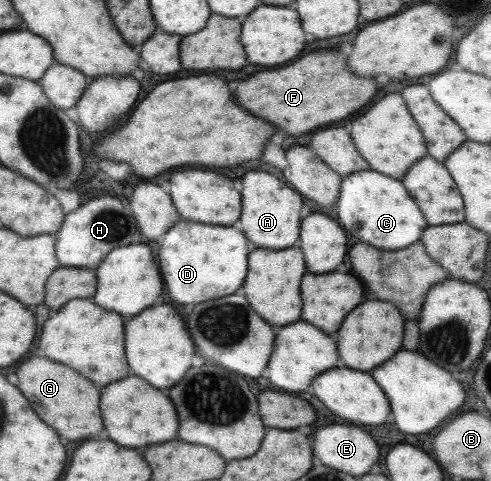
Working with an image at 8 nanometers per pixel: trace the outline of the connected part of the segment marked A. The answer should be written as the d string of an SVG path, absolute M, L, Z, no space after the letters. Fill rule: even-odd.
M260 170L246 172L242 176L242 186L242 212L232 226L240 230L256 248L290 248L298 240L298 212L302 206L302 196L288 188L284 182L280 182L276 176Z

